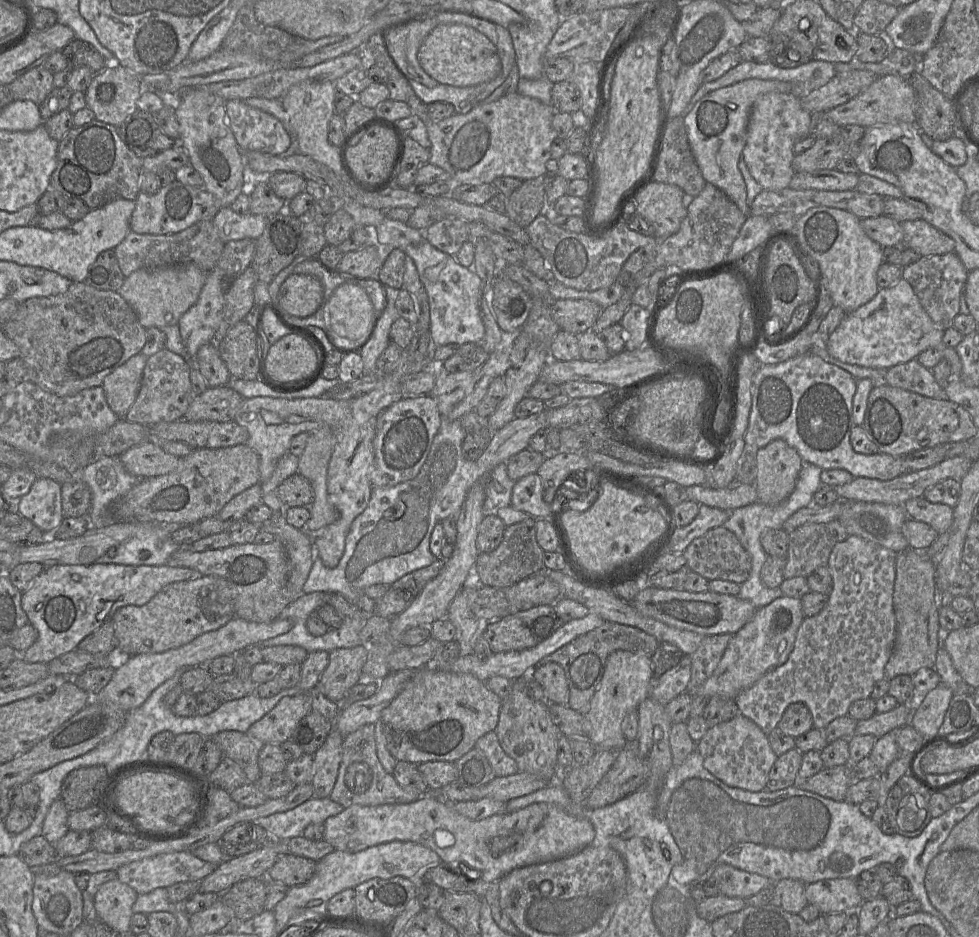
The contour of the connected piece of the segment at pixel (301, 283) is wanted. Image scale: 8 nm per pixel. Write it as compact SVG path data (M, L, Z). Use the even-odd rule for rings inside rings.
M291 274L280 287L276 305L293 318L309 317L319 309L323 297L324 290L318 279L304 274Z

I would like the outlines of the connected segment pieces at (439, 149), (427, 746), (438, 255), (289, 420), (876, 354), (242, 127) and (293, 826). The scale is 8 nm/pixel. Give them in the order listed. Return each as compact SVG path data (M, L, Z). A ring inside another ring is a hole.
M410 86L407 103L413 113L425 123L431 141L429 163L445 170L450 175L450 182L454 185L492 184L499 177L514 177L522 181L542 179L546 173L546 163L551 159L551 146L558 137L552 127L555 109L537 99L514 92L500 99L475 106L467 114L455 113L440 121L432 120L425 105Z
M422 668L381 712L386 746L397 761L417 765L430 761L455 763L480 737L495 730L501 702L484 681L472 674Z
M428 240L418 245L409 245L402 249L414 261L420 280L428 294L430 306L430 333L434 346L455 343L480 344L485 336L485 328L480 314L481 279L473 270L475 259L475 243L465 242L456 254L449 255L436 247ZM430 268L440 269L435 281L427 277Z
M260 396L244 399L234 421L248 431L245 443L254 450L260 462L260 484L269 480L279 459L287 452L292 438L302 432L310 433L329 426L335 435L335 446L327 473L327 491L330 503L336 509L336 520L320 534L311 534L316 555L329 568L338 565L345 549L345 540L354 519L368 506L372 484L371 471L374 465L373 441L376 419L358 423L352 414L352 400L337 400L332 397L284 399Z
M901 278L896 284L879 289L875 297L851 313L846 313L826 342L828 353L841 362L868 368L889 369L897 364L917 359L918 355L935 348L942 353L952 370L959 376L962 363L955 348L945 346L943 334L929 317L911 285Z
M242 99L226 100L225 106L228 126L242 152L280 155L291 146L292 137L273 115L248 105Z
M312 797L293 809L259 818L255 823L277 840L287 841L303 835L304 829L310 824L324 824L327 818L339 814L343 809L330 797Z

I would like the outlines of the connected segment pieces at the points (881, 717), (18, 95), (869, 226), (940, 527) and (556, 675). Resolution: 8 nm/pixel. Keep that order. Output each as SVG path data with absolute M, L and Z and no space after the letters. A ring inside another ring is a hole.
M898 704L889 712L875 713L867 720L857 722L855 734L872 735L880 738L888 732L907 725L912 714L912 707Z
M43 66L34 67L8 84L13 100L33 101L40 105L54 89L54 75Z
M888 216L860 219L860 225L866 235L882 247L901 246L902 244L901 224Z
M924 496L904 503L908 518L931 526L939 535L948 531L953 522L954 508L941 503L931 503Z
M550 662L535 669L532 678L542 686L547 703L568 706L569 686L559 664Z

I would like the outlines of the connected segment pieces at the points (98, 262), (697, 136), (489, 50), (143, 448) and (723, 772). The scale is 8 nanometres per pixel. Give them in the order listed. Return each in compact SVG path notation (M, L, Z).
M114 249L101 252L89 267L85 283L99 290L118 292L123 285L123 275Z
M747 79L710 92L689 112L684 112L684 124L694 159L706 183L723 191L746 215L749 215L746 184L738 162L746 144L751 108L756 99L770 92L791 94L792 84L779 80Z
M442 24L435 27L420 46L418 59L424 71L439 84L457 87L491 81L502 70L497 46L483 33L462 24Z
M148 441L129 448L122 455L118 456L128 472L140 479L163 476L179 467L179 458L165 452L160 443Z
M741 713L711 727L696 746L705 769L712 775L730 787L751 792L766 789L770 769L778 758L770 746L768 735Z

